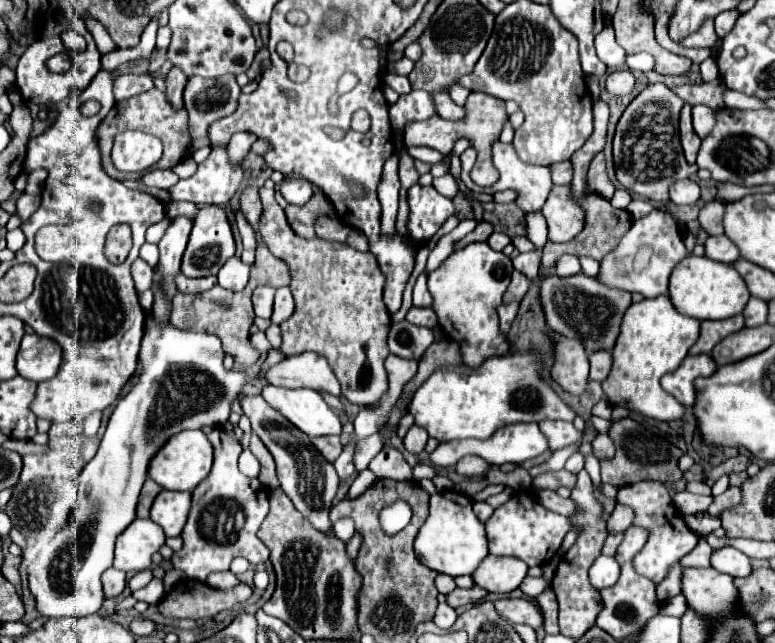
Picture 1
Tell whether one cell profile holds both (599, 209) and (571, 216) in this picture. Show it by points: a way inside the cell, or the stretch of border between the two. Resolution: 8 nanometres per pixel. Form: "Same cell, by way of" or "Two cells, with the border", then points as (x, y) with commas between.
Two cells, with the border (548, 241), (552, 243), (570, 242), (583, 231), (586, 212), (581, 206)

